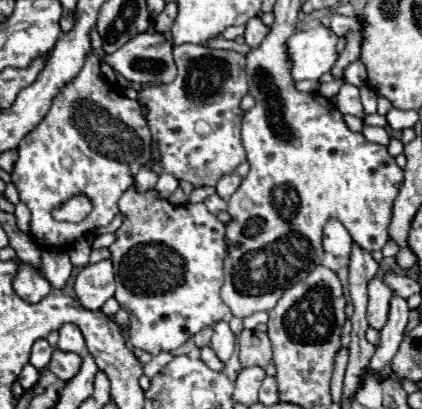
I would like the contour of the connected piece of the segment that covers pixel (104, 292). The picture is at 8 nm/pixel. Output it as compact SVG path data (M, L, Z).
M101 260L97 264L89 264L81 268L75 280L77 300L85 310L101 310L101 306L115 292L115 276L109 260Z

